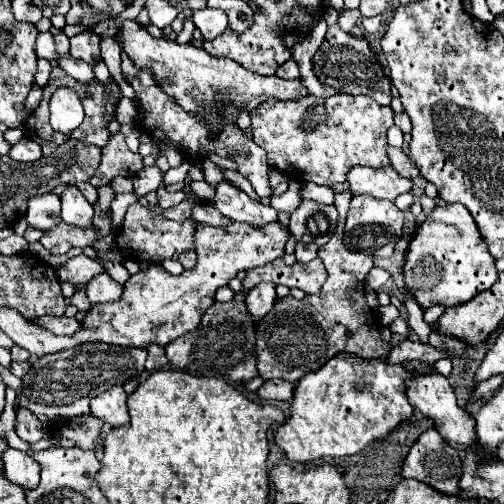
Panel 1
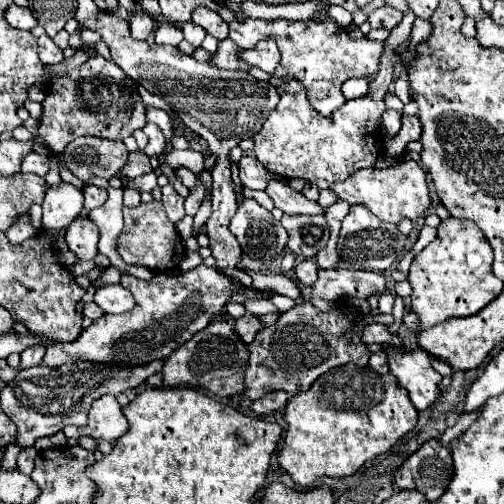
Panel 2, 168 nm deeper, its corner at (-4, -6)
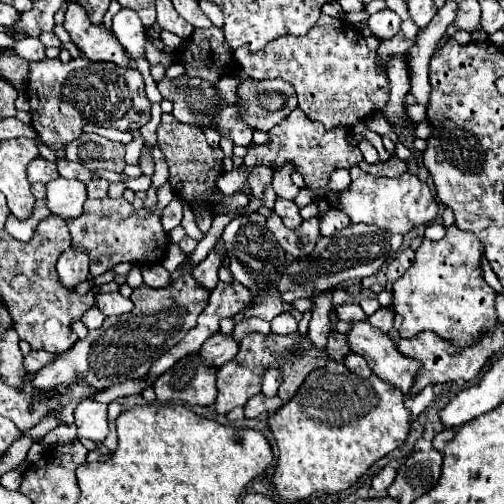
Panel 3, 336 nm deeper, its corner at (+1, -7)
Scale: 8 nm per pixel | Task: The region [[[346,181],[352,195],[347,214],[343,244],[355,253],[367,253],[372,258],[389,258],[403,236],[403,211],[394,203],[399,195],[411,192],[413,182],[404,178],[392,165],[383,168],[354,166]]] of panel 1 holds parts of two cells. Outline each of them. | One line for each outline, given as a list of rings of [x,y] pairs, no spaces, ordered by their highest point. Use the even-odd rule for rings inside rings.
[[[392,165],[383,168],[354,166],[347,172],[346,181],[352,196],[367,195],[393,203],[397,196],[413,188],[412,180],[401,176]]]
[[[352,196],[347,214],[343,244],[355,253],[367,253],[372,258],[389,258],[403,236],[403,211],[393,202],[372,196]]]

